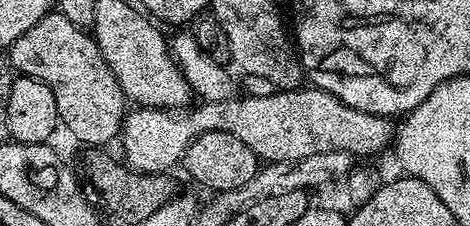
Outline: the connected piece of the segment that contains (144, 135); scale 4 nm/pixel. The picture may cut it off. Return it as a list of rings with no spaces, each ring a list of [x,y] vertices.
[[[303,85],[293,91],[277,89],[269,97],[247,95],[239,98],[200,102],[199,107],[191,105],[180,110],[136,106],[124,118],[121,132],[122,158],[126,166],[134,171],[145,171],[148,175],[170,172],[170,167],[186,155],[192,141],[210,131],[233,133],[233,137],[245,141],[260,160],[296,163],[317,153],[334,151],[349,153],[352,157],[375,155],[392,146],[397,130],[394,118],[353,109],[320,87]]]

